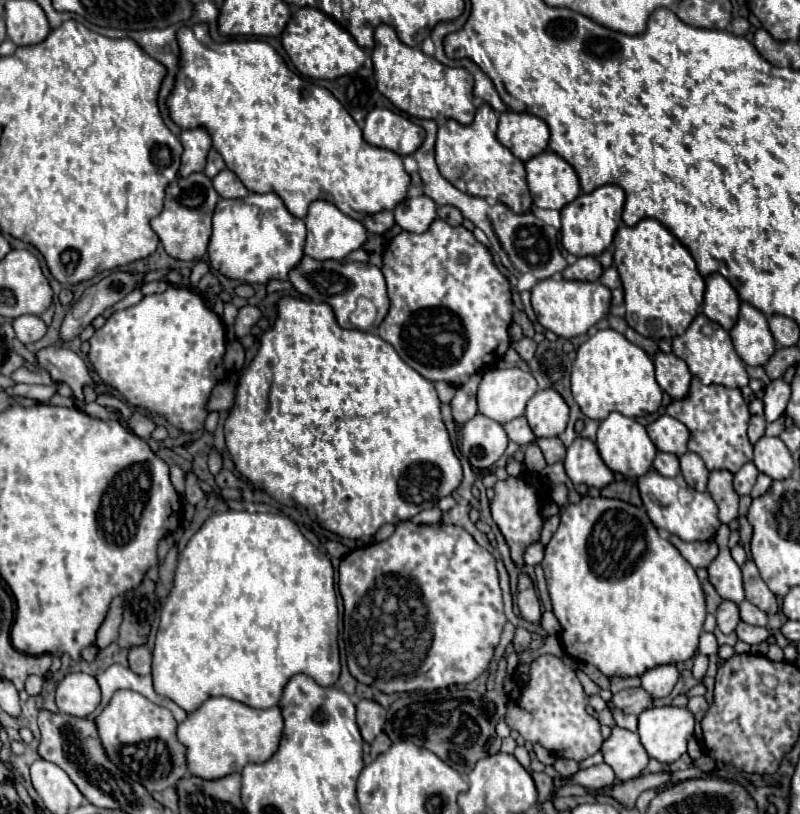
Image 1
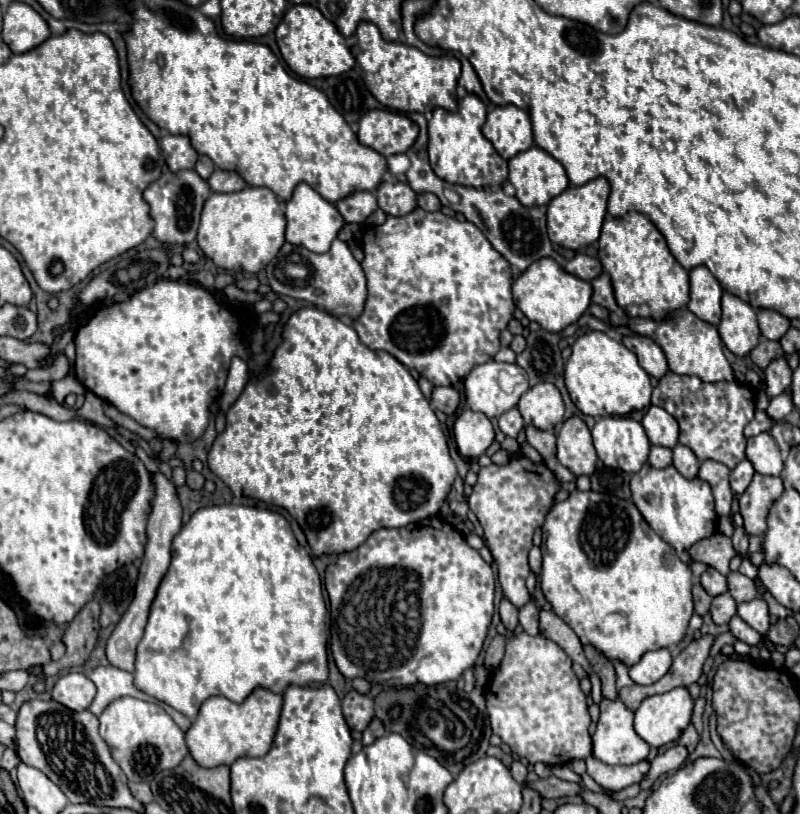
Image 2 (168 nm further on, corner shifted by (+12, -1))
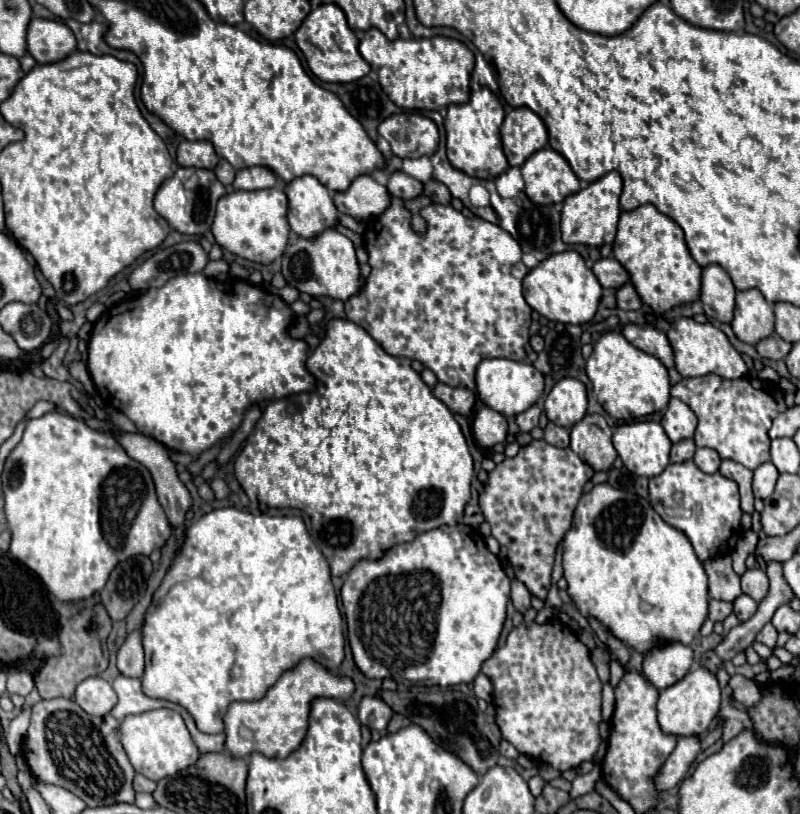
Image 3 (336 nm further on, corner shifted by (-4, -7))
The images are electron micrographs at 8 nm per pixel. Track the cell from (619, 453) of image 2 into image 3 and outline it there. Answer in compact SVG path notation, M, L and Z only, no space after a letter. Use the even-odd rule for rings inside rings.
M630 422L620 424L612 436L614 448L624 466L638 476L652 478L668 464L672 442L658 422Z

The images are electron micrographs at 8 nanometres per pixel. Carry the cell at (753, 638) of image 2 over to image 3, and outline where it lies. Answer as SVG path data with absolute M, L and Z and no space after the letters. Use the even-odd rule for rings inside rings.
M768 622L768 624L760 630L760 634L756 636L756 640L762 642L762 644L766 644L768 648L774 648L774 644L776 644L776 636L778 636L778 632L776 632L774 626Z

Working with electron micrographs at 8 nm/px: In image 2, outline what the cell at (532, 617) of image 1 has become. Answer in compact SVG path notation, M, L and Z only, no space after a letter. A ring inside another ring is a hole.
M512 456L506 466L490 464L480 468L478 482L468 498L470 510L476 514L478 522L484 528L486 544L498 566L498 580L504 590L504 596L516 606L522 608L530 602L530 594L526 588L526 578L530 574L528 568L528 552L532 548L532 534L546 520L554 504L554 496L560 492L560 482L556 474L544 464L534 464L526 456Z

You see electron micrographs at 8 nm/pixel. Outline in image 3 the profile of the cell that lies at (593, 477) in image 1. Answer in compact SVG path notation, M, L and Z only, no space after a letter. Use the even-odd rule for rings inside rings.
M586 414L570 432L570 448L594 472L606 472L616 460L612 430L600 414Z

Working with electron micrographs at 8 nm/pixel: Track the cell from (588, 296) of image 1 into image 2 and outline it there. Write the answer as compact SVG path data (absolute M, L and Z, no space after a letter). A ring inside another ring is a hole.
M544 258L544 260L536 260L532 268L526 268L516 278L512 286L512 296L516 306L526 314L528 320L538 322L542 328L550 332L560 332L566 326L578 322L578 318L588 310L592 298L592 284L564 272L564 268L556 260Z

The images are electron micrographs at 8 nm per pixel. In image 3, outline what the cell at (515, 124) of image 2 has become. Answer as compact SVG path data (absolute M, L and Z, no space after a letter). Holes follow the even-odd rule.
M512 108L504 118L500 134L510 166L522 166L526 158L548 144L544 122L528 108Z

